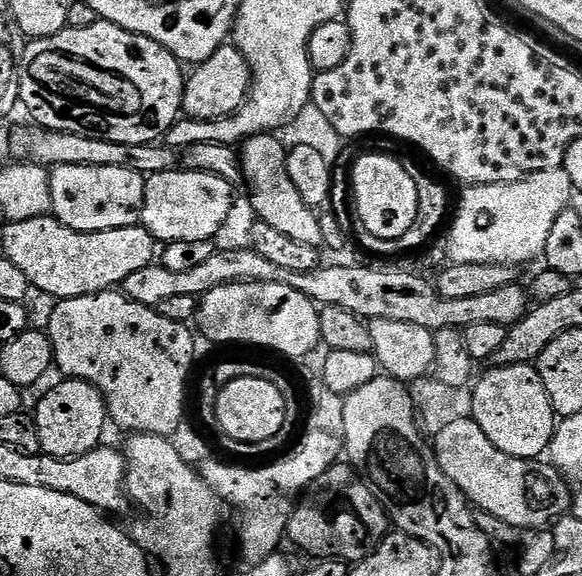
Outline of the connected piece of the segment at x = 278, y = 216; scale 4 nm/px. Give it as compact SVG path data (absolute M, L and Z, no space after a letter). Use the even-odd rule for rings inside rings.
M273 133L258 134L246 139L240 150L242 177L245 185L250 185L250 202L258 213L257 221L272 224L272 228L284 232L284 236L292 236L292 240L300 244L321 247L323 243L319 215L308 204L304 204L300 192L296 192L296 184L292 184L292 176L288 176L286 167L288 150L285 145L282 147L278 138L281 137Z

